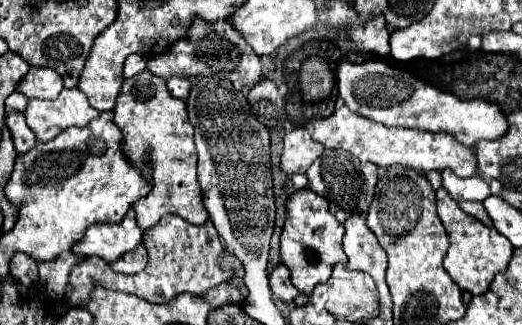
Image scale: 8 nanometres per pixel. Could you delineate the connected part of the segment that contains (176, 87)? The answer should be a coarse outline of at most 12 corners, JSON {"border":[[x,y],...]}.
{"border":[[170,77],[168,91],[186,99],[190,81],[186,77]]}

